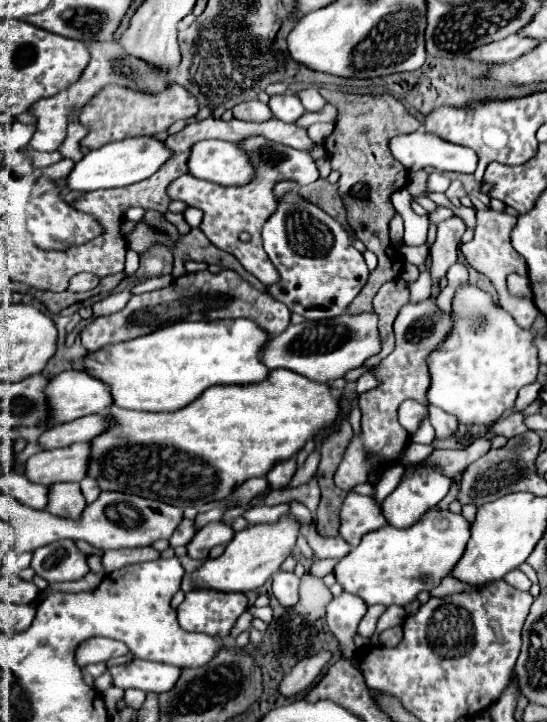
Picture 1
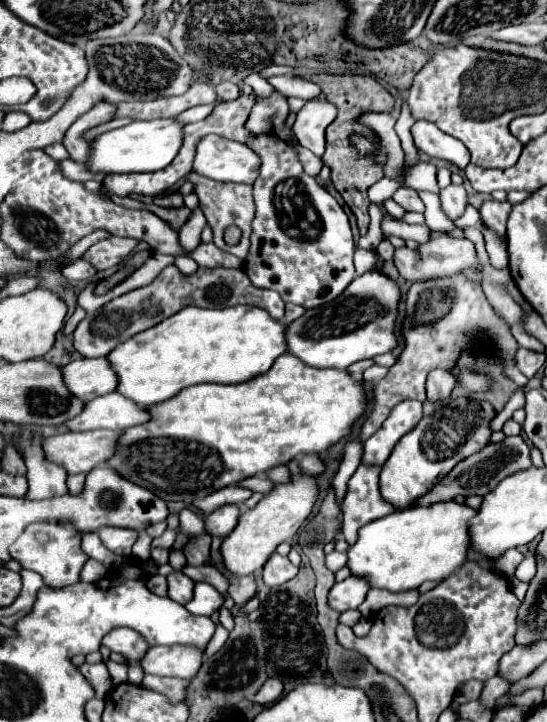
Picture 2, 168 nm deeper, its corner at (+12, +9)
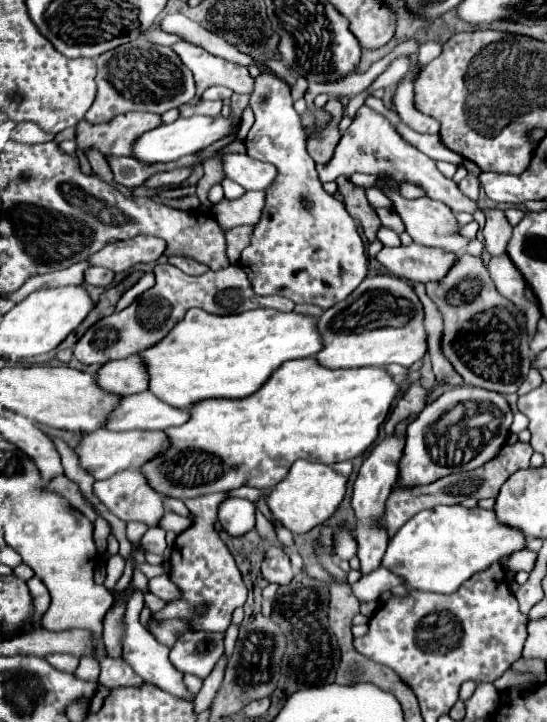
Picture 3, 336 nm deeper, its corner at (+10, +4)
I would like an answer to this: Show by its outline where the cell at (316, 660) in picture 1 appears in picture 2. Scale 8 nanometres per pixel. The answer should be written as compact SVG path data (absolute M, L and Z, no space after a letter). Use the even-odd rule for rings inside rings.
M268 679L268 681L260 687L260 691L254 695L252 703L270 705L270 703L274 703L274 701L282 695L282 689L284 689L284 685L282 685L280 679Z

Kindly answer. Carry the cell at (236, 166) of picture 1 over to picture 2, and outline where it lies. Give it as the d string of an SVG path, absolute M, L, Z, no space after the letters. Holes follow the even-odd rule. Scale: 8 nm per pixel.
M206 135L196 149L194 171L214 181L254 183L260 171L260 157L244 143Z

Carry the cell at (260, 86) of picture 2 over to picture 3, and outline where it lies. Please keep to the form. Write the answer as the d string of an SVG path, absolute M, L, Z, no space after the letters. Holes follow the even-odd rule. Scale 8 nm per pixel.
M184 40L176 42L172 48L182 58L182 62L192 70L198 88L196 90L198 98L210 86L226 86L238 94L252 94L254 78L250 76L246 66L212 56L210 52Z

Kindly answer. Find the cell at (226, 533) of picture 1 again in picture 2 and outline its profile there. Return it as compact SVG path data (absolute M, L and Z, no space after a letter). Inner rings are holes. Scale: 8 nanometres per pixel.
M222 505L212 515L206 517L206 529L210 535L226 537L238 523L240 507L238 505Z

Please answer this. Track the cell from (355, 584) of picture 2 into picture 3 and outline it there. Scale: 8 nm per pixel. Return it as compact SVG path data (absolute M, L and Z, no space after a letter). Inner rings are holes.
M378 568L362 576L350 588L352 588L352 594L358 598L358 602L374 602L380 598L382 592L388 592L400 584L402 580L398 580L398 576L392 576L390 572L386 572L386 568Z

